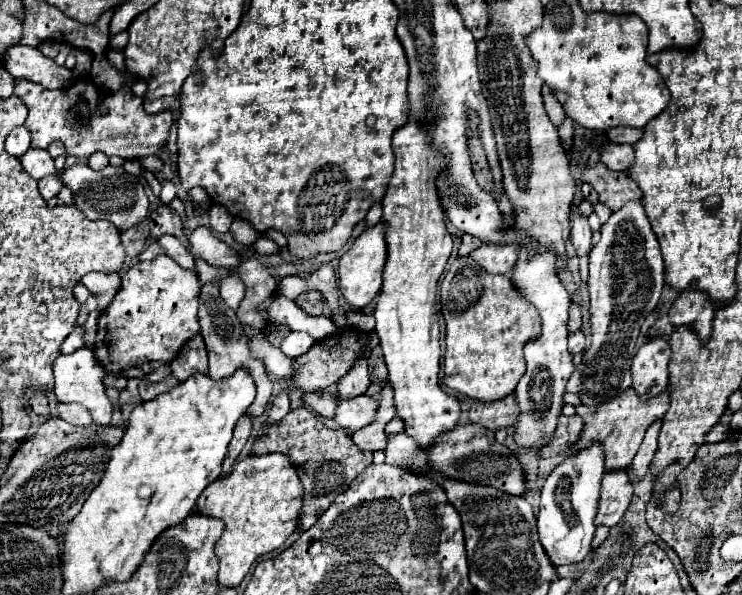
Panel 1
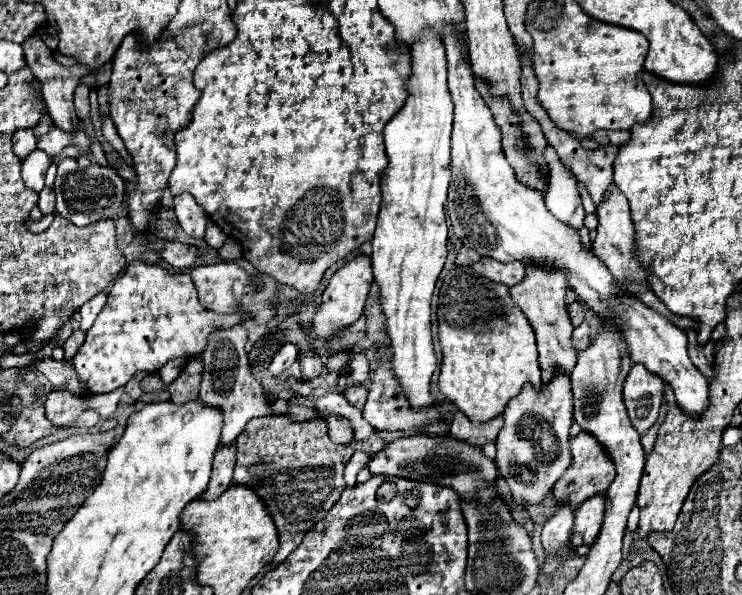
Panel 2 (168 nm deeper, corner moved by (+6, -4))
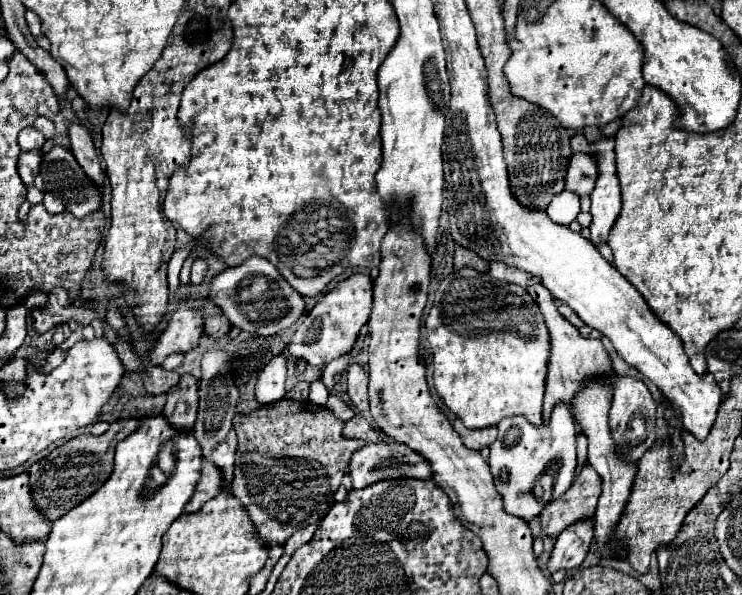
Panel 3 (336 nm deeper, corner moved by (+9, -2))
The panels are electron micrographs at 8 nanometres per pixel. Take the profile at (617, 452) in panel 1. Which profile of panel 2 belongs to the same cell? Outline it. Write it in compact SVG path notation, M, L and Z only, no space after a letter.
M582 430L578 436L570 438L570 452L572 462L568 470L562 474L562 478L554 484L554 496L556 500L560 500L560 496L568 496L568 500L572 500L572 508L578 508L586 498L608 490L608 486L616 478L616 468L614 462L610 460L610 454L598 444L596 436L592 436L590 432Z

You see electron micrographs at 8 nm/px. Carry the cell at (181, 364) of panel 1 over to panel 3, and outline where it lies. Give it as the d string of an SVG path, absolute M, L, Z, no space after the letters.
M183 376L177 388L169 390L163 416L179 432L193 428L197 416L197 380L193 376Z

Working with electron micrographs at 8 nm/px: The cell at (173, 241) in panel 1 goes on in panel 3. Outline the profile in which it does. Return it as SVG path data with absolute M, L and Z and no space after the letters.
M249 256L243 264L217 274L209 284L209 296L233 326L261 336L273 336L291 328L307 312L305 298L285 282L267 258L261 256Z

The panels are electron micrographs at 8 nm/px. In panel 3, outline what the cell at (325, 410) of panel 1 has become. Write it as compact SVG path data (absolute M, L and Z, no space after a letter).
M355 416L353 420L345 422L345 438L361 438L365 442L385 442L385 438L381 438L379 430L363 416Z

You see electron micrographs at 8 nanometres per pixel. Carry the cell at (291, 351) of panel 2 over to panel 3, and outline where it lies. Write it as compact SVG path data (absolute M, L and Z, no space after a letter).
M275 356L259 374L257 386L255 386L255 398L261 404L271 404L279 402L285 398L285 374L287 374L287 364L285 356Z

